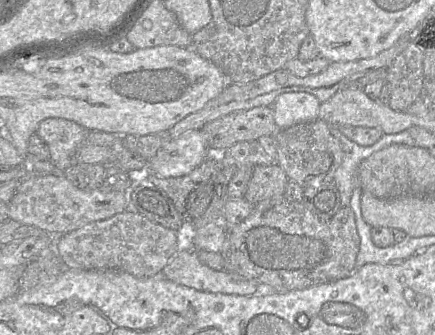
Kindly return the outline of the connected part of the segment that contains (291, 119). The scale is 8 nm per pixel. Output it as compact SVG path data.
M287 92L279 95L272 104L277 128L286 128L318 119L321 102L307 92Z

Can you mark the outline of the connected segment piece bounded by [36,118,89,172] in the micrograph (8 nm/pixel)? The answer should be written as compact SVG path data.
M48 118L40 122L36 134L47 144L49 160L56 170L63 172L73 164L73 156L88 135L79 124L62 119Z

